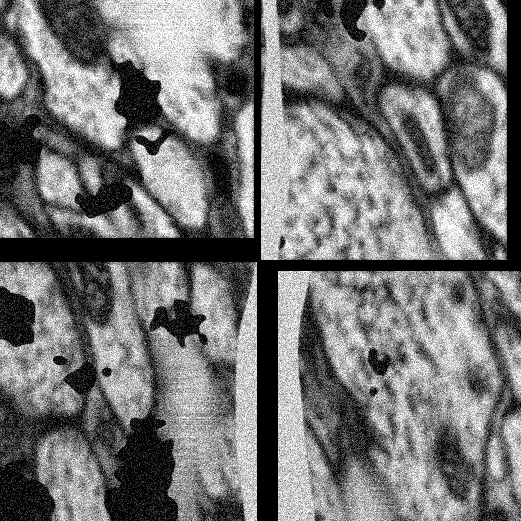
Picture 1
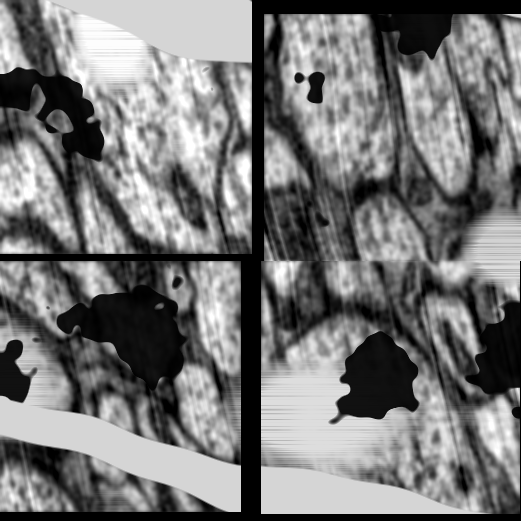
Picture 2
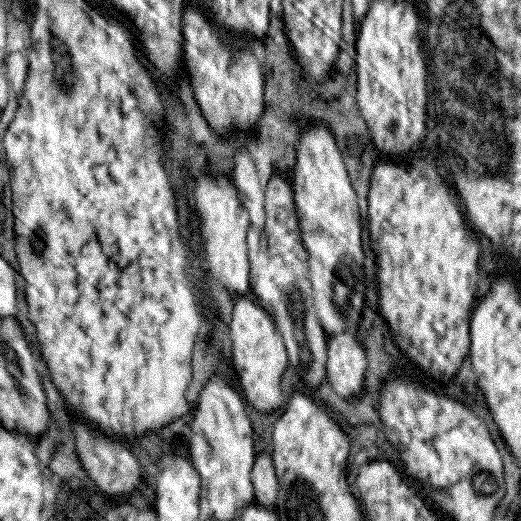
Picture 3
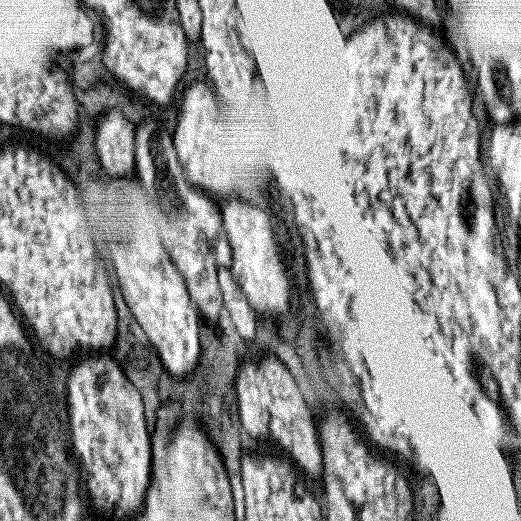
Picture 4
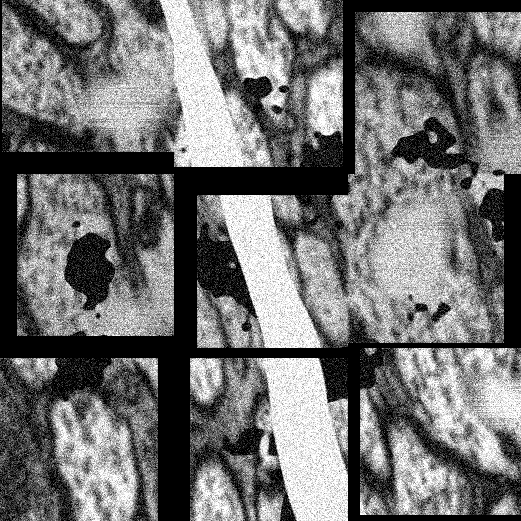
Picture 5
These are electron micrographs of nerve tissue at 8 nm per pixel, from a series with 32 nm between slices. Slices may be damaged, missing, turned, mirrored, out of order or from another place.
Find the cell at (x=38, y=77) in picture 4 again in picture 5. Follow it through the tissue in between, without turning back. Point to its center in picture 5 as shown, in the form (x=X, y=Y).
(x=17, y=69)

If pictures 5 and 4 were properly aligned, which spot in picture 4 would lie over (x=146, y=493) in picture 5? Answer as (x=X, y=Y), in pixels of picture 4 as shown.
(x=155, y=464)

